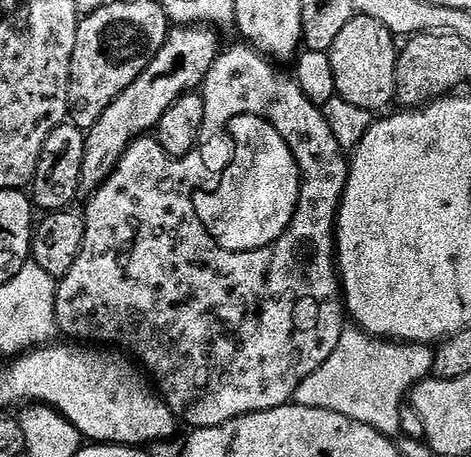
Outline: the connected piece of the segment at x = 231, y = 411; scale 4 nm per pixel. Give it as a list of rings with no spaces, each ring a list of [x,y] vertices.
[[[267,60],[256,61],[256,73],[248,73],[248,77],[252,77],[252,89],[260,89],[260,97],[268,97],[268,101],[256,101],[256,105],[260,105],[260,109],[264,109],[264,105],[272,105],[270,123],[279,130],[288,125],[288,137],[296,137],[295,153],[300,153],[297,162],[302,178],[300,198],[297,201],[296,213],[284,234],[272,245],[250,250],[248,253],[231,253],[224,250],[208,233],[202,220],[196,221],[198,217],[192,217],[194,199],[188,201],[188,197],[184,197],[184,193],[192,189],[192,181],[184,181],[188,173],[184,173],[184,169],[176,173],[176,165],[172,165],[172,157],[169,153],[160,146],[155,136],[145,135],[133,141],[132,146],[124,152],[122,159],[116,164],[115,171],[106,178],[104,184],[95,193],[87,198],[88,209],[83,210],[86,235],[82,243],[82,251],[74,267],[70,267],[70,271],[59,278],[56,287],[56,324],[59,332],[68,336],[65,338],[75,339],[80,343],[99,343],[104,347],[119,347],[127,351],[150,374],[155,388],[167,401],[177,418],[183,424],[185,421],[192,429],[218,427],[230,419],[238,419],[247,413],[270,411],[274,407],[289,404],[305,379],[314,375],[314,371],[318,371],[318,367],[322,367],[322,363],[326,363],[326,359],[334,355],[334,347],[338,347],[338,339],[346,328],[346,306],[342,300],[342,286],[336,264],[336,212],[340,209],[340,200],[344,198],[350,161],[344,149],[336,153],[339,143],[334,131],[331,130],[330,123],[324,117],[323,108],[315,105],[305,93],[302,93],[295,80],[288,78],[287,81],[282,74],[275,73],[271,67],[273,68]]]

